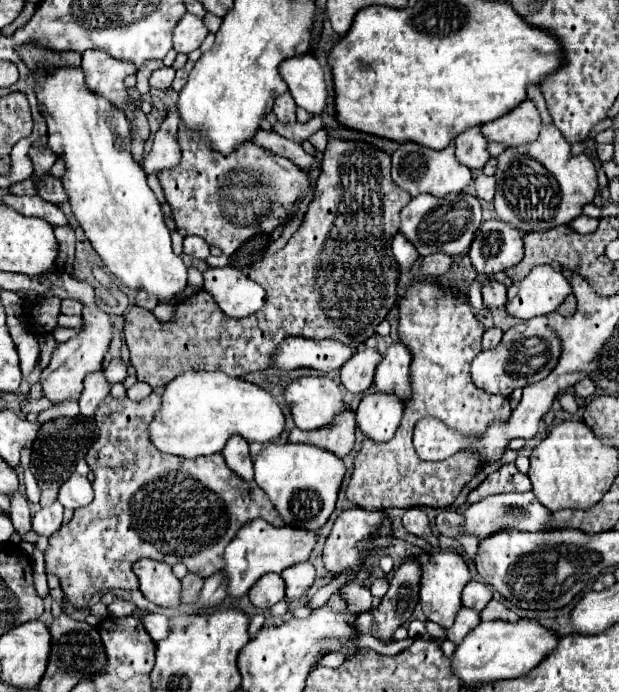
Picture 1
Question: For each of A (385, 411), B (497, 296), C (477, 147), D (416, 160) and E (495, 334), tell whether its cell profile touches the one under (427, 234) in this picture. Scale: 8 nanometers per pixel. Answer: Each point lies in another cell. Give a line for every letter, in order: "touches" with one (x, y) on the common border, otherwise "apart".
A: apart
B: apart
C: apart
D: touches (438, 196)
E: apart

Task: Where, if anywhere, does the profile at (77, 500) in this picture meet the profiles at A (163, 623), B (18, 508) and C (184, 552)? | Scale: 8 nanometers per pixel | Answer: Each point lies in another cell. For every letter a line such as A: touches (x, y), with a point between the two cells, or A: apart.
A: apart
B: apart
C: touches (90, 501)

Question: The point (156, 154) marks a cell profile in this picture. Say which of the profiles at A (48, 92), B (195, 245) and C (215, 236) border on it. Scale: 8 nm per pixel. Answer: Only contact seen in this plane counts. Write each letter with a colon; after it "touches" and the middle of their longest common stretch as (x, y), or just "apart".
A: touches (141, 168)
B: apart
C: touches (179, 149)

